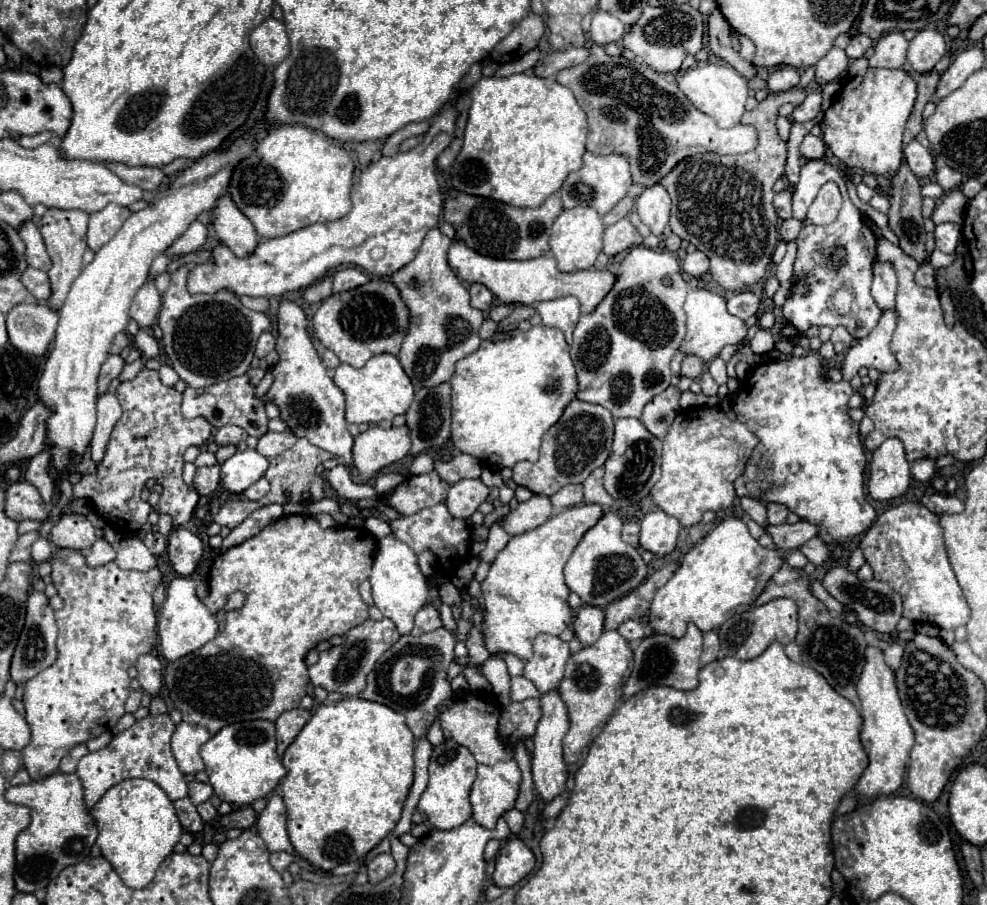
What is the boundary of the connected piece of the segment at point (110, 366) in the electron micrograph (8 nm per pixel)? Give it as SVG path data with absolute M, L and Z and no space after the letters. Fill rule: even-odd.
M120 356L106 358L106 362L102 364L100 374L98 374L98 396L104 396L108 392L108 384L120 374L122 366L124 366L124 360Z

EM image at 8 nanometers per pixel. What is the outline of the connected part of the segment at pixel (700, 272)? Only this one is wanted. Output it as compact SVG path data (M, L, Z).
M696 250L692 254L686 254L684 260L682 260L682 270L690 276L704 276L708 272L708 268L710 268L708 258L700 250Z

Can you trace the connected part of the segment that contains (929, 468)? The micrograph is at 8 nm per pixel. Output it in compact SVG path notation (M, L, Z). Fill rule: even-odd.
M918 460L912 464L912 478L918 482L930 482L934 476L934 460Z

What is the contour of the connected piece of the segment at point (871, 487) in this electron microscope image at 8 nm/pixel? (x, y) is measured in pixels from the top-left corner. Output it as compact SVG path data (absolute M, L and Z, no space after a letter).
M888 438L872 454L868 472L868 494L874 500L892 500L910 486L910 464L898 438Z

